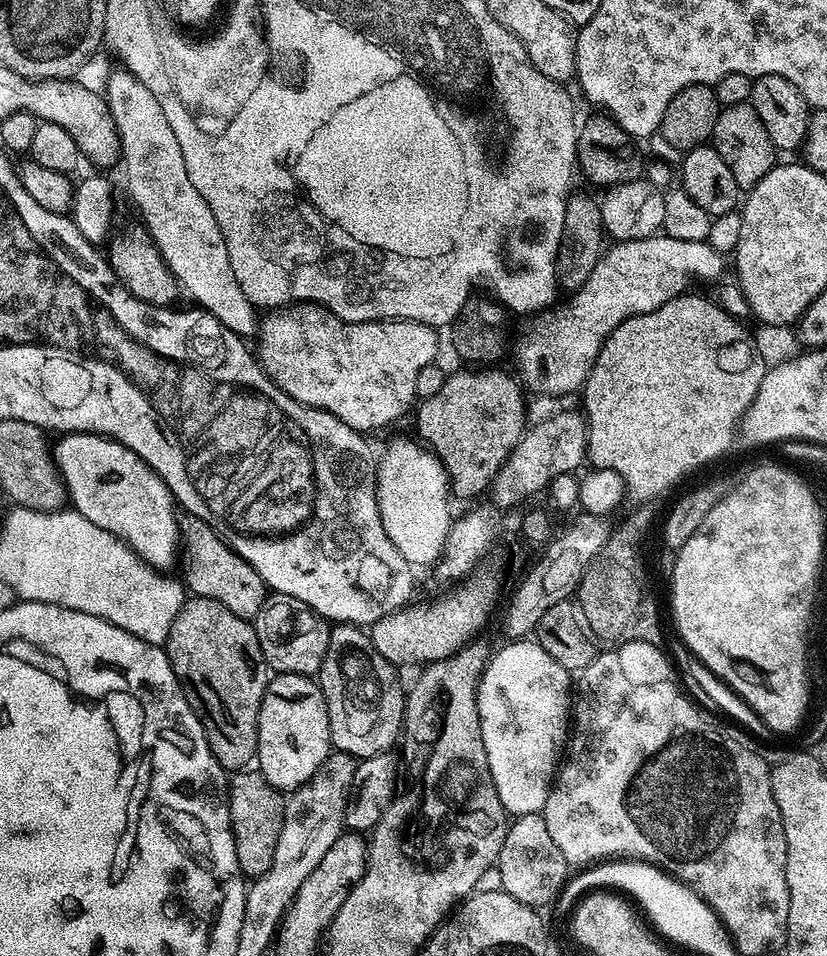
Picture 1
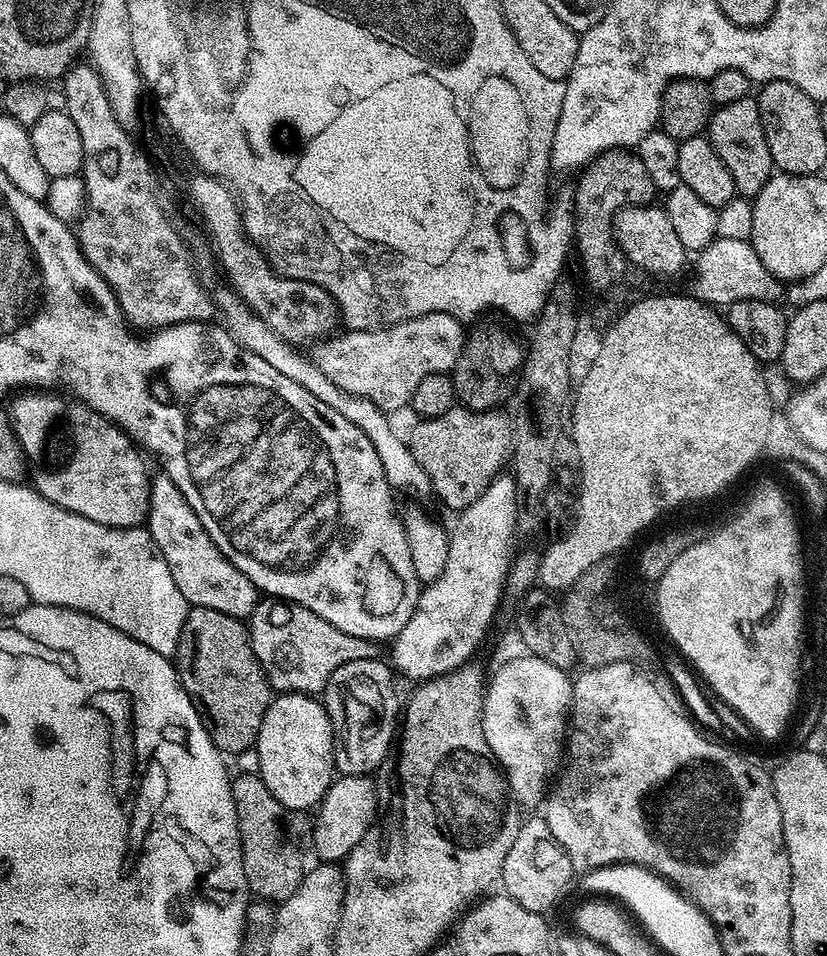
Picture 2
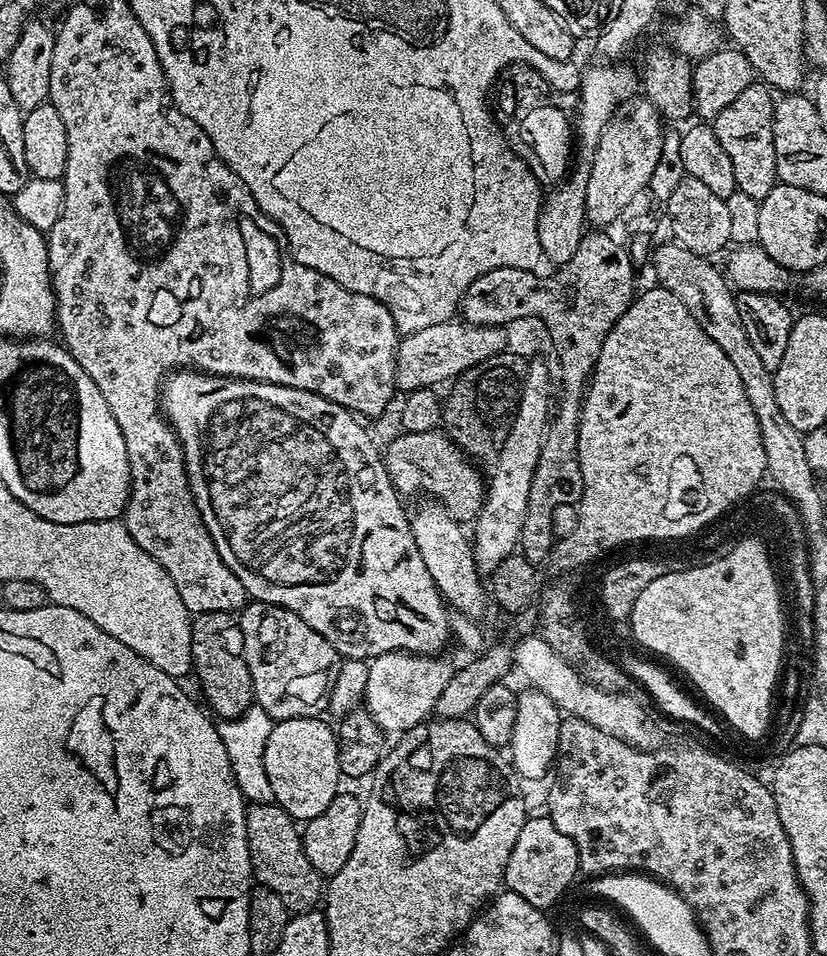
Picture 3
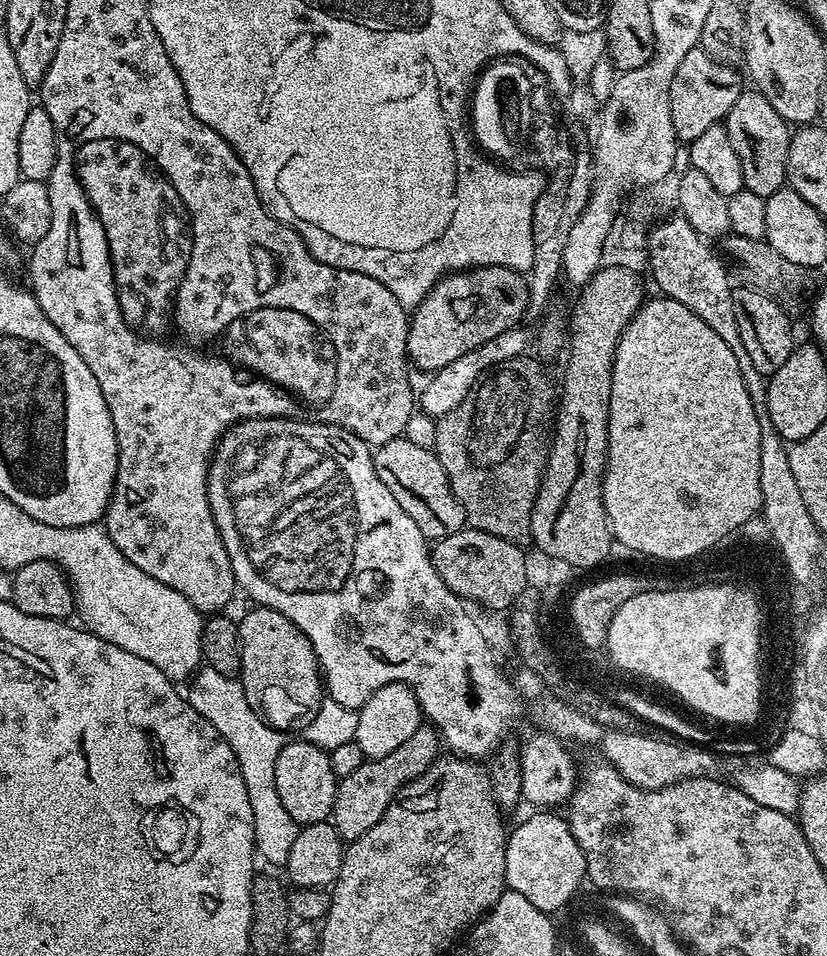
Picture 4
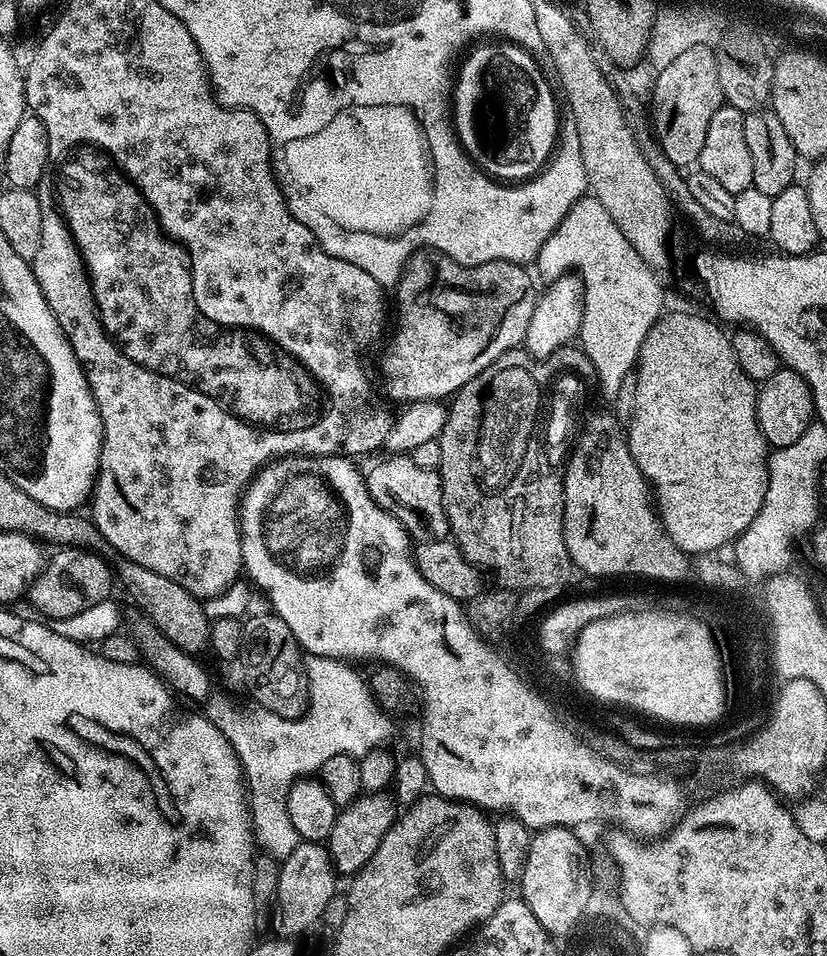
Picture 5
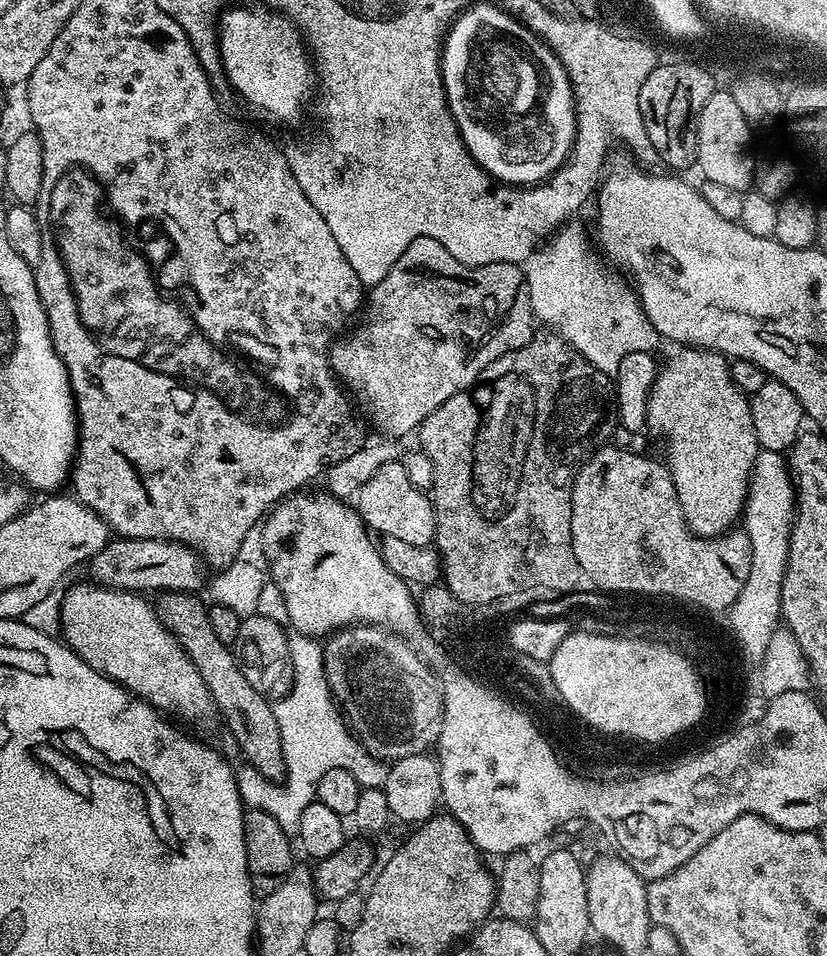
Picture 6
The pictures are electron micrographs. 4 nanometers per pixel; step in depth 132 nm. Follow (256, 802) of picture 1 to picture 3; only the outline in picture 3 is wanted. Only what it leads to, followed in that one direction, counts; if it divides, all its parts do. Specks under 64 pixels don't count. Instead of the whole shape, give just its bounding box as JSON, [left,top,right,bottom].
[246,803,326,913]

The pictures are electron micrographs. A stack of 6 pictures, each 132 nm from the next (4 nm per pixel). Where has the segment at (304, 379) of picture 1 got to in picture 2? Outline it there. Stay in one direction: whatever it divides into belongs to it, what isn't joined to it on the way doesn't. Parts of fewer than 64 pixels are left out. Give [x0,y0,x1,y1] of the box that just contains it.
[322,312,465,414]

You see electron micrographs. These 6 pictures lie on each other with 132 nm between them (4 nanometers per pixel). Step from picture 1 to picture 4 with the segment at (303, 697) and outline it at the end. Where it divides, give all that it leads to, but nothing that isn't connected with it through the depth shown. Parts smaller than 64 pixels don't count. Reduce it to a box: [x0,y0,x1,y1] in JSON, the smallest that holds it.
[274,738,338,826]

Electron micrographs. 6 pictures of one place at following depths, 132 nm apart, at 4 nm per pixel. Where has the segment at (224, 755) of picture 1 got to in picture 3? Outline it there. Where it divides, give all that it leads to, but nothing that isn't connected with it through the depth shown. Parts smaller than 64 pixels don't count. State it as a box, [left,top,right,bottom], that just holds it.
[192,612,254,718]

